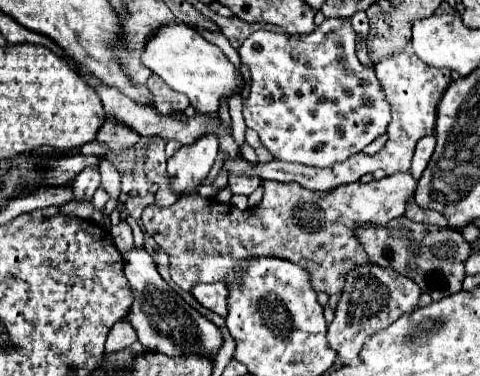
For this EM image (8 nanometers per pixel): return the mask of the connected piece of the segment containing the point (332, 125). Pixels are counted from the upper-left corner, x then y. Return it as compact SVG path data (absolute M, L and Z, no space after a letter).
M327 18L315 32L299 38L257 30L243 42L239 56L249 72L249 94L243 104L245 124L259 134L263 146L277 160L319 168L345 162L381 136L391 120L389 104L385 102L375 72L365 68L355 54L355 30L349 18Z

